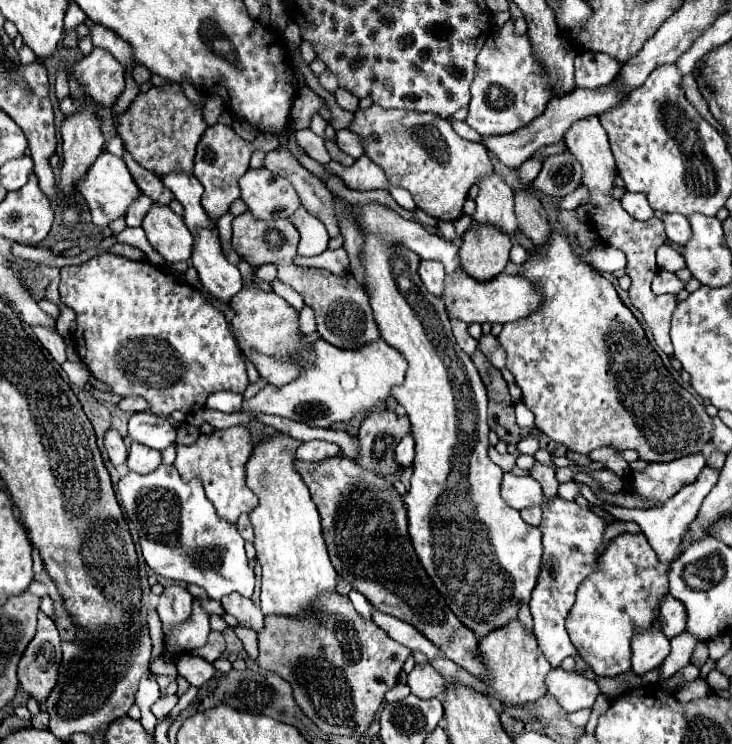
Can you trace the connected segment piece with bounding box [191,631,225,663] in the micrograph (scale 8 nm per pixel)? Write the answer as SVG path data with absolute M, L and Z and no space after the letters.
M211 631L207 645L201 647L201 649L195 649L195 651L191 651L191 653L193 653L193 655L199 655L199 657L203 657L203 659L207 659L209 663L213 663L215 659L221 657L223 651L225 651L223 633L221 633L221 631Z

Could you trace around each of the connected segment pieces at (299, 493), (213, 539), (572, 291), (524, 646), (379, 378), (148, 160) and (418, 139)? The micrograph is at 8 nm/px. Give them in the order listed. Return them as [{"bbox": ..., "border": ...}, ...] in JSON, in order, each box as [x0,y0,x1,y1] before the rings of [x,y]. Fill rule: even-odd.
[{"bbox":[245,433,337,617],"border":[[[275,433],[273,437],[259,441],[255,445],[255,449],[245,465],[245,483],[259,497],[259,505],[249,513],[249,519],[255,529],[253,543],[257,549],[257,559],[263,567],[263,581],[261,581],[261,611],[263,611],[263,615],[273,615],[273,613],[291,615],[291,617],[305,615],[317,605],[317,595],[321,591],[335,589],[337,573],[329,561],[319,511],[309,495],[307,485],[303,483],[299,471],[293,467],[295,459],[297,459],[295,451],[299,445],[301,445],[301,441],[297,441],[289,435],[283,435],[283,433]]]},{"bbox":[119,465,255,599],"border":[[[159,465],[157,471],[139,475],[129,471],[119,481],[119,503],[123,513],[127,515],[127,523],[131,531],[137,533],[141,553],[145,563],[161,577],[195,583],[207,591],[211,599],[221,599],[233,591],[241,593],[243,597],[251,597],[255,589],[255,575],[253,569],[247,565],[247,555],[243,547],[243,539],[237,531],[237,525],[229,525],[221,521],[213,509],[213,503],[205,497],[203,485],[193,479],[189,483],[181,481],[177,469],[173,465]]]},{"bbox":[497,231,711,463],"border":[[[551,231],[547,243],[541,249],[535,249],[533,253],[529,253],[529,257],[523,263],[523,269],[519,271],[519,275],[529,279],[533,285],[537,285],[537,291],[543,295],[543,299],[539,303],[539,309],[535,313],[531,313],[529,317],[517,319],[513,323],[505,323],[503,331],[501,331],[501,335],[497,339],[499,339],[501,347],[507,353],[507,369],[515,375],[515,381],[523,391],[523,403],[535,413],[535,427],[541,433],[545,433],[553,441],[569,447],[569,451],[575,451],[575,453],[591,453],[597,447],[611,445],[611,447],[617,447],[621,451],[623,449],[635,449],[639,453],[639,459],[649,461],[649,463],[653,463],[653,461],[663,463],[663,461],[673,461],[677,457],[701,453],[703,445],[707,441],[711,441],[711,417],[705,413],[705,407],[687,389],[683,389],[681,385],[679,385],[679,391],[677,391],[677,381],[665,369],[661,357],[657,355],[657,351],[653,349],[653,345],[645,337],[645,331],[643,331],[641,323],[635,319],[631,309],[627,309],[623,305],[623,301],[619,299],[615,287],[599,271],[595,271],[589,263],[585,263],[577,253],[573,253],[573,245],[571,245],[567,235]]]},{"bbox":[479,619,553,703],"border":[[[513,619],[505,627],[481,637],[479,653],[483,653],[483,661],[489,669],[489,695],[495,695],[503,703],[533,703],[547,693],[545,675],[553,667],[541,653],[533,633],[527,631],[519,619]]]},{"bbox":[241,339,407,429],"border":[[[317,339],[311,343],[311,349],[315,353],[315,361],[313,365],[309,363],[303,367],[295,381],[283,387],[263,387],[253,399],[243,403],[241,411],[281,415],[309,427],[329,429],[339,423],[349,423],[355,415],[369,413],[375,405],[387,401],[391,397],[391,389],[401,385],[407,371],[405,357],[383,339],[359,349],[339,349],[323,339]]]},{"bbox":[117,83,207,175],"border":[[[165,83],[161,87],[151,87],[149,91],[139,93],[117,121],[117,133],[121,135],[125,149],[141,167],[157,175],[165,175],[171,171],[193,171],[195,147],[207,125],[203,121],[201,109],[185,97],[179,83]]]},{"bbox":[349,107,494,221],"border":[[[369,107],[355,111],[355,121],[349,129],[363,137],[365,155],[385,171],[391,185],[407,189],[417,209],[439,221],[459,219],[471,186],[494,170],[486,147],[461,139],[451,123],[435,113]],[[407,147],[419,147],[419,157],[417,151]]]}]

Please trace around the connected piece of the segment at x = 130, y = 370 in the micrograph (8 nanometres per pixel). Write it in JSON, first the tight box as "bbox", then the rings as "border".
{"bbox":[59,253,249,415],"border":[[[113,253],[95,255],[81,265],[61,269],[59,293],[61,301],[77,315],[73,341],[91,375],[109,385],[111,393],[145,397],[155,415],[171,415],[175,409],[189,415],[203,409],[211,393],[243,393],[249,385],[245,363],[223,313],[205,301],[193,285],[177,283],[149,261],[131,261]]]}

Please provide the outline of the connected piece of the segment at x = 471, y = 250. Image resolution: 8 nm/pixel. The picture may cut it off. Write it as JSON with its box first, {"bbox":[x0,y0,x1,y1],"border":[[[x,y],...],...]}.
{"bbox":[459,223,513,281],"border":[[[473,223],[463,233],[459,249],[461,267],[479,281],[493,279],[505,269],[511,245],[513,243],[505,231],[495,229],[493,225]]]}

